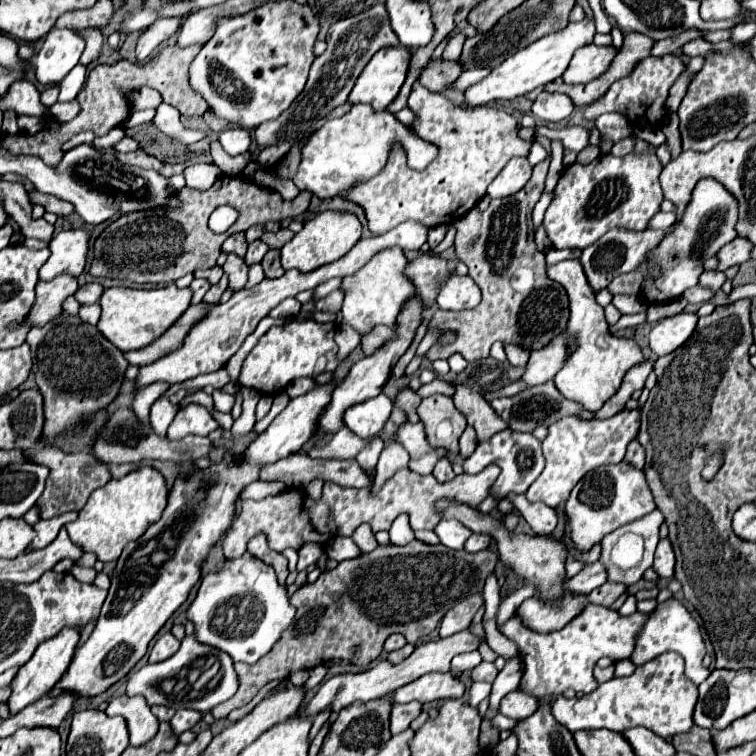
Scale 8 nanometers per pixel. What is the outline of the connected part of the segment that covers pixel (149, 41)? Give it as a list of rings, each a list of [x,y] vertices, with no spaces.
[[[172,16],[172,18],[158,18],[154,24],[150,24],[138,38],[136,42],[136,58],[146,60],[152,50],[156,50],[162,42],[172,38],[184,22],[186,16]]]

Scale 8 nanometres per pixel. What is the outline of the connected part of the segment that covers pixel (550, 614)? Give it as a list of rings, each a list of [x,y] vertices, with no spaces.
[[[584,594],[580,598],[572,598],[572,602],[564,602],[564,610],[552,610],[552,606],[544,606],[544,602],[536,602],[536,598],[528,598],[522,602],[516,614],[526,628],[540,634],[548,634],[568,624],[576,614],[580,614],[584,604],[586,604]]]

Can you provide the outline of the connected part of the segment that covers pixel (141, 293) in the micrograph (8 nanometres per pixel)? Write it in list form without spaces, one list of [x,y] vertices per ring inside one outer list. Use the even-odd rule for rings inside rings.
[[[176,284],[152,290],[132,290],[116,286],[116,288],[106,288],[100,302],[102,302],[102,316],[98,322],[98,330],[110,342],[114,342],[116,348],[130,352],[152,344],[188,310],[192,302],[192,288],[178,288]]]

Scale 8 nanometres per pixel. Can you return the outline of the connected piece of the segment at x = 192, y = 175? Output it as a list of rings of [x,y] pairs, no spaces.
[[[188,164],[184,168],[184,178],[186,178],[186,186],[188,188],[196,188],[196,190],[208,190],[212,188],[212,184],[216,182],[216,178],[220,176],[220,168],[216,164]]]

